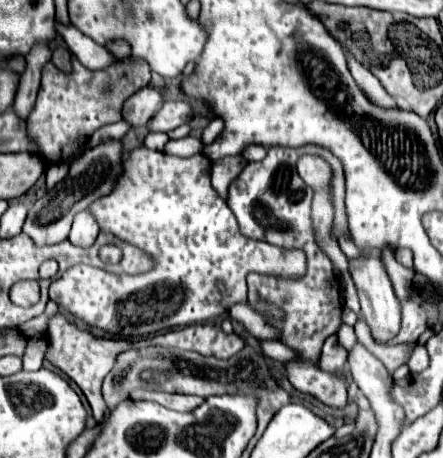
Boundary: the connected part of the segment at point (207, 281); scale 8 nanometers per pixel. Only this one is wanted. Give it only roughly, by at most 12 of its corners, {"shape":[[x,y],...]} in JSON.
{"shape":[[128,150],[100,232],[144,274],[76,264],[50,300],[130,340],[222,318],[302,250],[240,234],[204,154]]}

